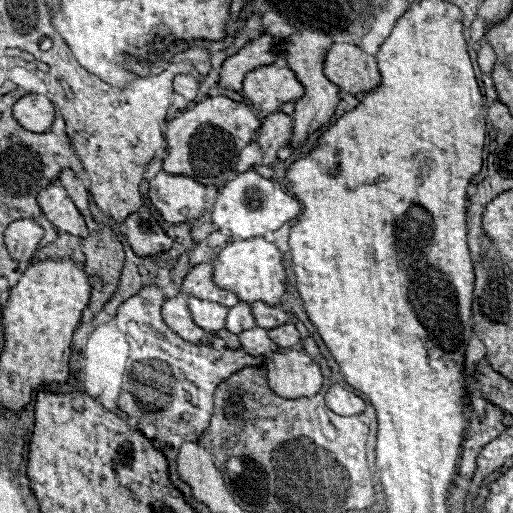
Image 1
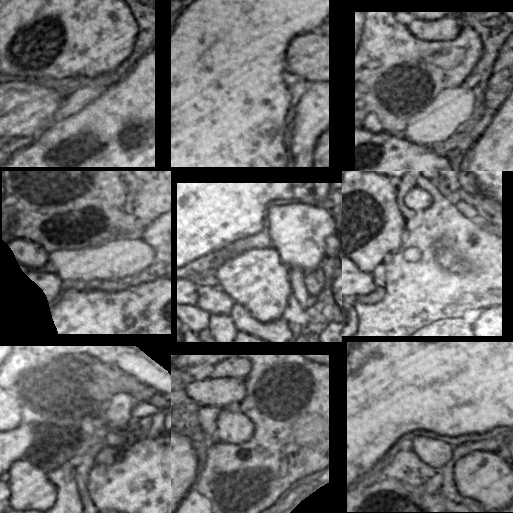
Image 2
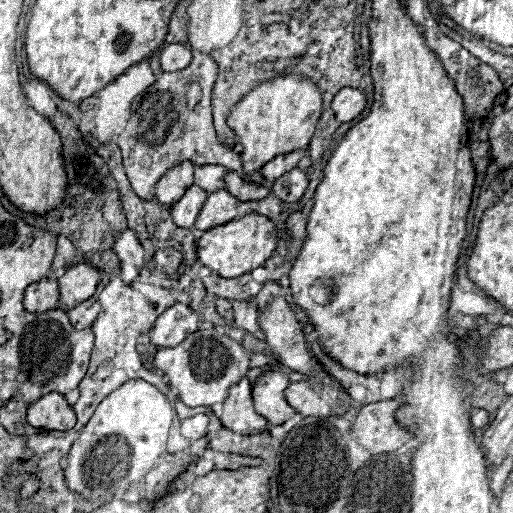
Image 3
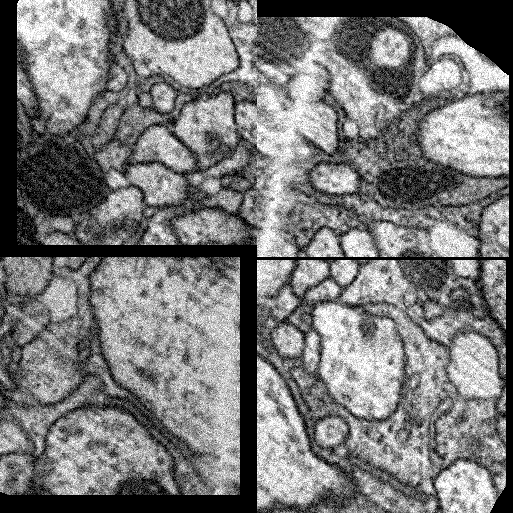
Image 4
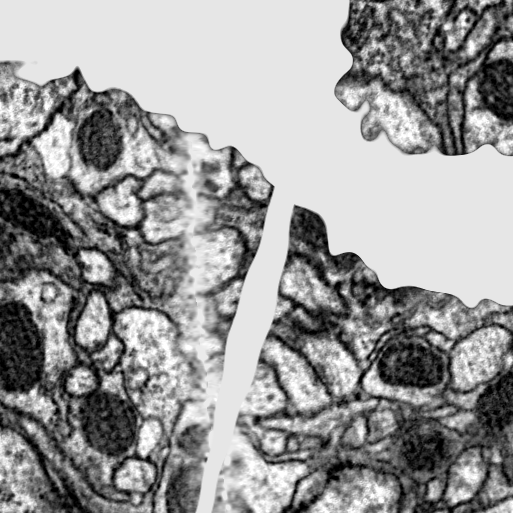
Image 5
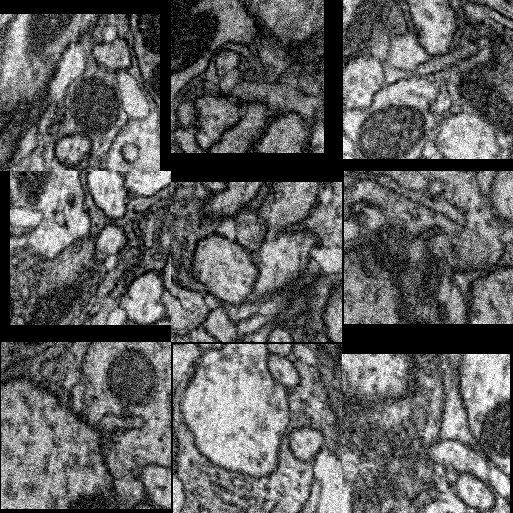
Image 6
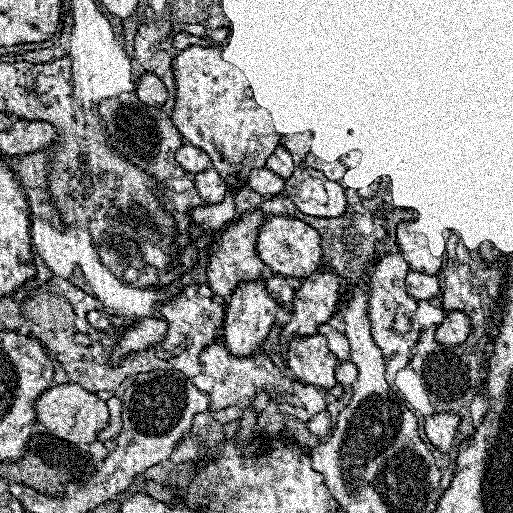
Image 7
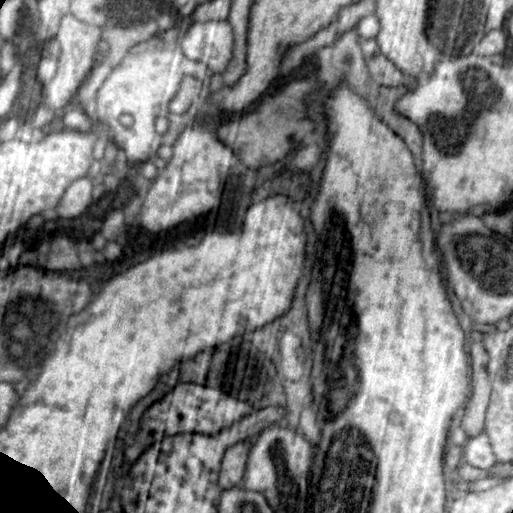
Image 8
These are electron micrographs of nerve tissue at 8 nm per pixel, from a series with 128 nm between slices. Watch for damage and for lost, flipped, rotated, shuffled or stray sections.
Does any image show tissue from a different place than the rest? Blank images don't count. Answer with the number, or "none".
8

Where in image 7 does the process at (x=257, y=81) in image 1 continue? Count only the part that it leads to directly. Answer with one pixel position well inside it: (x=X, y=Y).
(x=251, y=311)

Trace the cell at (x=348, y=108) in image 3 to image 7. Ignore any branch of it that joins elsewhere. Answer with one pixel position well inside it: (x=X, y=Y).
(x=151, y=91)

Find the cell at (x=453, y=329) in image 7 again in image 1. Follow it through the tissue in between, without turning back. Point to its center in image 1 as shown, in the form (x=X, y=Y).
(x=20, y=238)

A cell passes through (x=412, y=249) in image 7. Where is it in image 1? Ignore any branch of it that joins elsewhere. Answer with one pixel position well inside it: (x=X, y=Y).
(x=57, y=207)

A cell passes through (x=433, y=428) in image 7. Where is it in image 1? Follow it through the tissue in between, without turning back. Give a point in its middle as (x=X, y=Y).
(x=33, y=111)

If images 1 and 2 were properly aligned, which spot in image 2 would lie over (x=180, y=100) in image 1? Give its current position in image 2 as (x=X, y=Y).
(x=414, y=209)

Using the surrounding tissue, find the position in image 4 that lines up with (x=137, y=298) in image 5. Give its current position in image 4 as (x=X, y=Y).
(x=303, y=178)

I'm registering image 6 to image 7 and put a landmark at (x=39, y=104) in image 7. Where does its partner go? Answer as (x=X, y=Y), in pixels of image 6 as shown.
(x=414, y=479)

